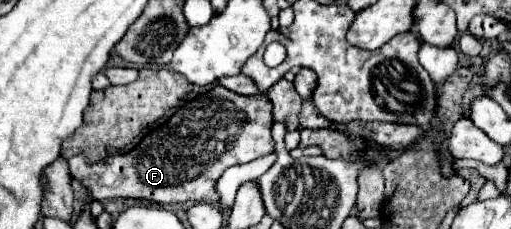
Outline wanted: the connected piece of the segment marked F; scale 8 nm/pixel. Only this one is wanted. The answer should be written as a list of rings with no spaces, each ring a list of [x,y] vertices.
[[[217,85],[209,93],[179,107],[165,125],[153,129],[133,151],[125,155],[111,153],[93,165],[87,165],[83,155],[75,155],[69,159],[69,173],[95,201],[141,199],[155,203],[217,203],[219,193],[215,183],[227,167],[249,163],[273,151],[271,125],[273,115],[267,93],[245,97]]]

